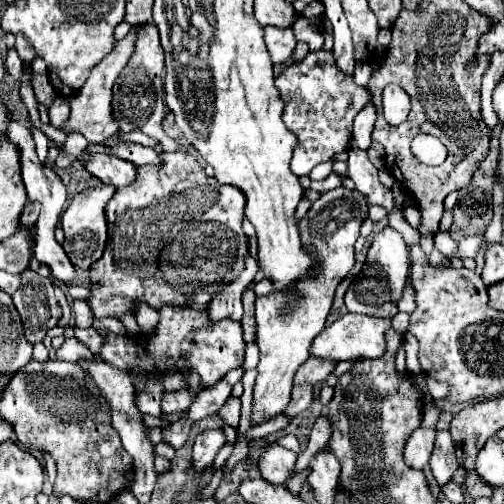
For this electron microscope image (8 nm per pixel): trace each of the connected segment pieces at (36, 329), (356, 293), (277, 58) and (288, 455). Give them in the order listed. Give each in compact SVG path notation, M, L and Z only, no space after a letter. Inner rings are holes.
M30 267L22 273L22 285L12 295L14 305L22 317L24 335L28 343L42 343L48 329L56 327L62 309L54 297L54 285L50 279L40 277Z
M388 225L380 233L374 235L374 241L368 249L366 263L360 271L360 275L352 281L352 285L346 291L344 303L348 313L364 313L364 315L392 318L398 313L396 303L402 297L402 289L406 285L408 277L408 251L406 243L400 233L394 233L394 229ZM374 293L374 297L372 297Z
M272 25L264 27L264 41L274 65L288 61L296 47L296 37L292 27L272 27Z
M268 443L258 457L262 477L274 485L284 485L284 481L294 473L294 463L296 453L278 443Z

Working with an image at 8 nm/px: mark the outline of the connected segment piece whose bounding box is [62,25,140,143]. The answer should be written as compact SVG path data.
M140 25L130 27L128 35L120 41L116 41L112 53L108 57L104 57L104 61L100 61L96 65L96 69L92 69L88 81L84 83L84 87L78 91L78 95L72 95L70 105L72 105L72 113L70 113L70 121L64 125L64 133L72 133L78 131L82 133L90 143L102 143L104 139L112 137L118 133L116 123L112 121L112 113L110 113L110 99L112 99L112 85L116 81L116 77L120 75L120 71L126 67L128 57L132 57L136 41L138 41L138 29Z

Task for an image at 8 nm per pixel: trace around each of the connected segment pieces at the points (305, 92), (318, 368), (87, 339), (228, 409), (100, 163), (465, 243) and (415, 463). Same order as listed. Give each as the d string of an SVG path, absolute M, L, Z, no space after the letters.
M330 51L308 53L300 63L286 67L276 77L276 89L284 101L284 125L298 137L292 157L292 173L296 175L308 175L318 163L326 163L334 153L344 151L354 117L372 99L366 87L358 87L336 69Z
M306 359L300 369L294 375L294 385L302 385L302 383L324 383L324 379L332 373L336 363L332 361L320 361L320 359Z
M74 327L74 335L76 335L78 341L82 341L84 345L88 345L88 349L92 351L92 355L98 355L100 353L100 349L104 345L104 337L100 337L94 327L90 327L90 329Z
M230 397L226 401L226 405L218 411L218 415L224 419L226 425L230 427L238 427L238 421L240 421L240 399L238 397Z
M104 153L90 155L88 161L84 163L84 167L90 175L98 177L104 185L120 187L120 185L128 185L136 179L136 167L130 161L124 161L124 159L118 159L112 155L104 155Z
M468 237L468 239L462 239L458 241L458 253L452 255L452 257L476 257L476 251L478 247L482 245L482 237Z
M418 427L414 429L414 433L406 439L404 445L404 463L412 469L424 469L430 461L432 455L432 447L434 447L434 429L426 429L426 427Z

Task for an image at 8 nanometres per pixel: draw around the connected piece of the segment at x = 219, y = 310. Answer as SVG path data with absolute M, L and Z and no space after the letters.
M248 257L244 273L240 273L240 277L232 285L228 285L224 293L218 293L212 299L212 305L208 307L208 317L212 323L218 323L222 319L234 319L234 321L242 319L242 293L246 285L254 279L256 271L258 271L256 259Z

